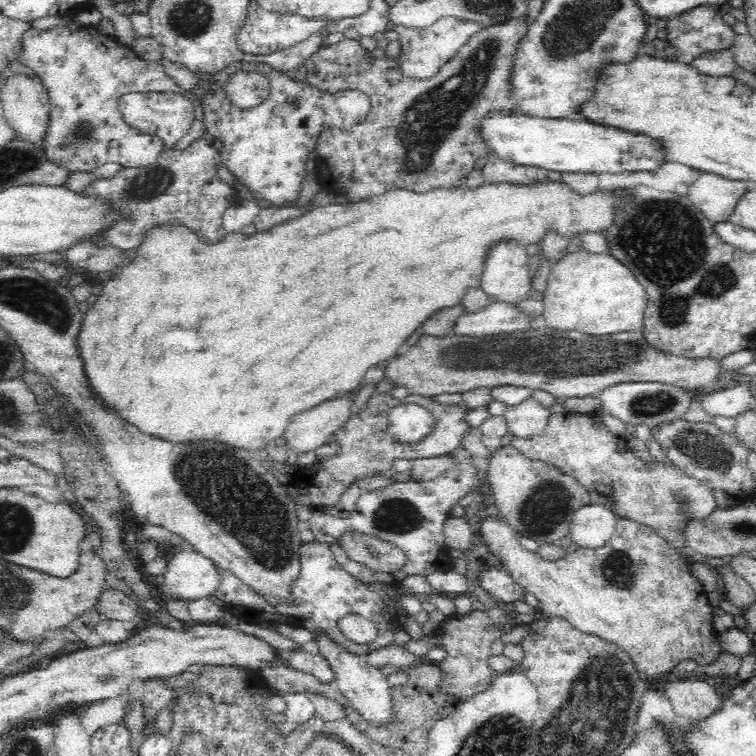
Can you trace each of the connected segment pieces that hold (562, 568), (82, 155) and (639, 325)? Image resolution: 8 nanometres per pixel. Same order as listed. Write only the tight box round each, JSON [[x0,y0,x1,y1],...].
[[479,516,723,681],[22,19,206,172],[543,250,648,336]]

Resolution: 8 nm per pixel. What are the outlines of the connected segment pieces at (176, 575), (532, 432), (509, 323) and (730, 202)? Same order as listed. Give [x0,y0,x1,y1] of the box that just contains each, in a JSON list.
[[161,547,221,601],[503,397,550,438],[452,303,536,338],[690,172,749,223]]

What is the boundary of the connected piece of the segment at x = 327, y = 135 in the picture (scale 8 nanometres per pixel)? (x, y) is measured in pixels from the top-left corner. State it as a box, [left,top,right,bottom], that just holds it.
[301,15,526,200]

